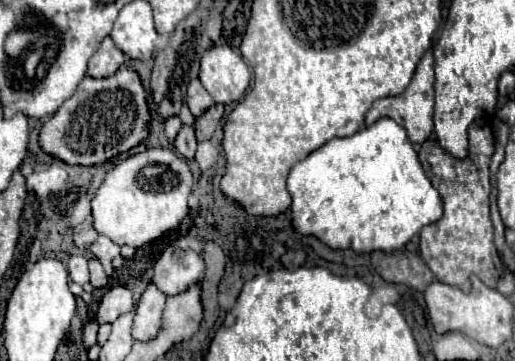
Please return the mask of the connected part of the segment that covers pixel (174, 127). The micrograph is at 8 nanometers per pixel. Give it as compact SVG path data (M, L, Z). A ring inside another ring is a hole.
M170 117L165 121L165 133L170 143L173 143L181 126L182 122L178 117Z

